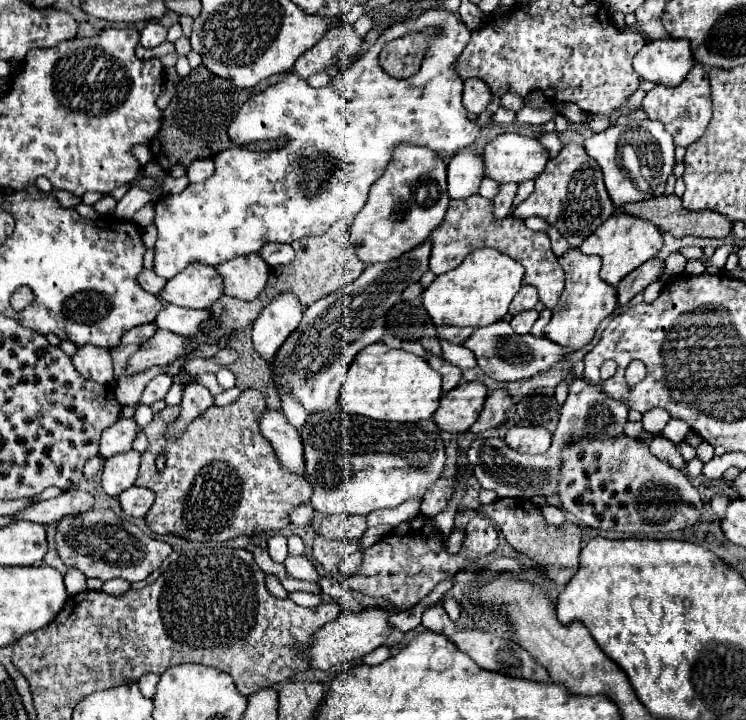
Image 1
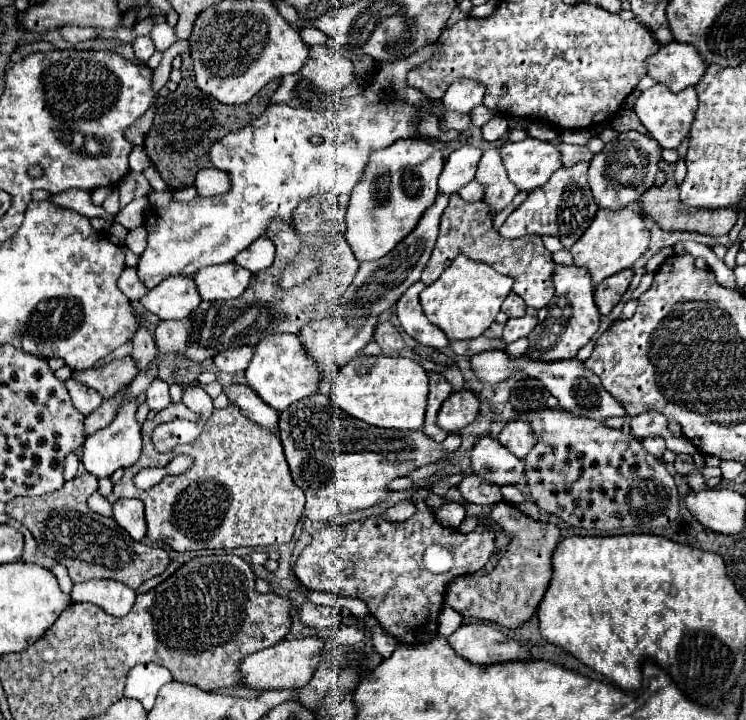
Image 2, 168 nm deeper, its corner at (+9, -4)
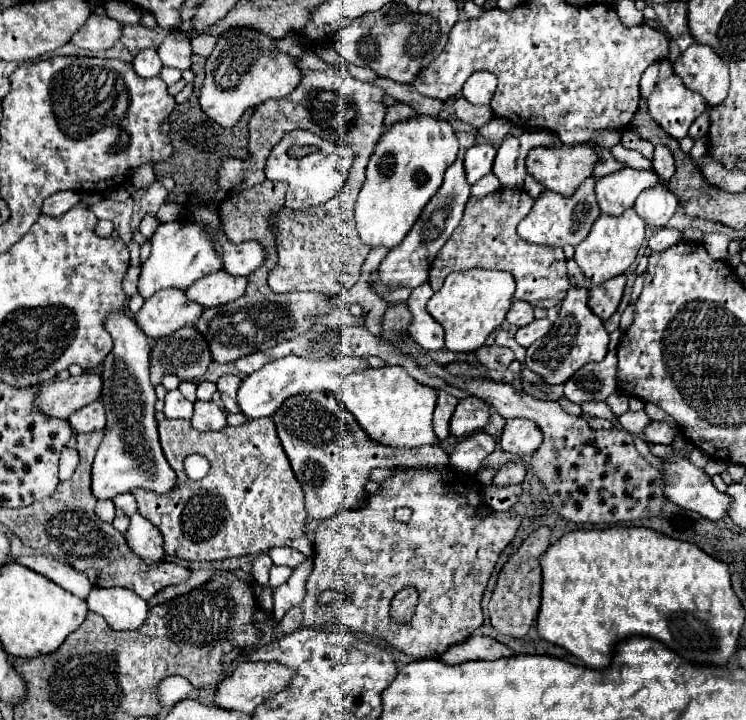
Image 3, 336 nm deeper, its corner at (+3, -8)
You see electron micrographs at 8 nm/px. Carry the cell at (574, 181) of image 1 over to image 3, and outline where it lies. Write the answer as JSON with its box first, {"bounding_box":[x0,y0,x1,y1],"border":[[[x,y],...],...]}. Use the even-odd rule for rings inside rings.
{"bounding_box":[517,180,601,246],"border":[[[587,180],[585,184],[581,184],[581,188],[577,188],[577,192],[573,196],[561,196],[557,192],[545,190],[533,204],[531,212],[519,222],[517,232],[523,236],[523,240],[531,242],[531,244],[543,244],[543,246],[575,246],[579,242],[583,242],[593,226],[593,222],[599,218],[601,210],[595,202],[595,180]]]}

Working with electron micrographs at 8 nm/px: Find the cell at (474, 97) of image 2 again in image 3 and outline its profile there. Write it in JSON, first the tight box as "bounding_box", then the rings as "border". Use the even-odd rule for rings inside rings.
{"bounding_box":[463,72,497,104],"border":[[[475,72],[463,86],[463,96],[471,104],[489,104],[497,88],[497,78],[491,72]]]}

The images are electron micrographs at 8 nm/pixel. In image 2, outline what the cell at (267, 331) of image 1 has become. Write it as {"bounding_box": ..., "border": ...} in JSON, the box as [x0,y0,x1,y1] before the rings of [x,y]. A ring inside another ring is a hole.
{"bounding_box":[245,334,317,410],"border":[[[273,334],[255,344],[255,354],[245,370],[249,386],[275,410],[287,410],[297,400],[309,396],[317,388],[317,376],[313,374],[313,360],[303,352],[303,346],[295,334]]]}

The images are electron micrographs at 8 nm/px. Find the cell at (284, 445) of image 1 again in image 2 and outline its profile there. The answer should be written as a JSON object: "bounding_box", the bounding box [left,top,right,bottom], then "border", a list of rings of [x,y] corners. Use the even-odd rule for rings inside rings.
{"bounding_box":[223,384,279,434],"border":[[[235,384],[235,386],[223,386],[223,390],[231,398],[231,402],[237,404],[251,422],[259,424],[261,428],[273,434],[279,434],[279,412],[269,404],[265,404],[259,396],[255,396],[251,388],[243,384]]]}

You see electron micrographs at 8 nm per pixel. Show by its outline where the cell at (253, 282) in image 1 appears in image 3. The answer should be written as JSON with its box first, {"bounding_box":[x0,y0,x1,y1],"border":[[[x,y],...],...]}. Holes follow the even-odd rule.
{"bounding_box":[185,270,247,308],"border":[[[219,270],[213,272],[211,276],[203,276],[197,282],[193,282],[185,290],[185,294],[191,302],[203,308],[215,308],[243,296],[245,288],[247,288],[247,278],[231,276],[225,270]]]}

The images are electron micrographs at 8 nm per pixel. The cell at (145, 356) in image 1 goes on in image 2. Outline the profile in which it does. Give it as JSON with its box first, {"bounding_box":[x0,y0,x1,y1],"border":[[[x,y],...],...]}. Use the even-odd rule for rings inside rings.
{"bounding_box":[73,356,139,398],"border":[[[123,356],[119,360],[113,360],[107,366],[101,366],[101,368],[73,372],[73,376],[79,382],[83,382],[85,386],[91,386],[97,392],[101,392],[103,398],[111,398],[117,392],[121,392],[137,376],[137,372],[139,372],[139,368],[137,368],[135,358]]]}

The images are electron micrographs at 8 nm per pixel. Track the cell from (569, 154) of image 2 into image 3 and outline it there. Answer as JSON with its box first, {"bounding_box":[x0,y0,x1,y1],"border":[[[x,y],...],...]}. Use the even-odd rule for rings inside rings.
{"bounding_box":[597,148,625,178],"border":[[[597,148],[597,152],[599,152],[599,156],[601,156],[601,164],[597,164],[597,178],[601,178],[601,176],[607,176],[607,174],[613,174],[613,172],[617,172],[617,170],[621,170],[621,168],[625,168],[625,164],[623,162],[619,162],[619,160],[615,160],[615,156],[611,154],[611,150],[609,148]]]}

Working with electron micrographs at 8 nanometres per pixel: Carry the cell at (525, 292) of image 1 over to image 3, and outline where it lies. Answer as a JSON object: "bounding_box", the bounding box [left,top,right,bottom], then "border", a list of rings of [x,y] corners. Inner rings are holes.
{"bounding_box":[507,302,533,326],"border":[[[513,302],[511,310],[507,312],[507,322],[515,324],[515,326],[525,326],[529,322],[533,322],[533,306],[529,306],[527,302]]]}

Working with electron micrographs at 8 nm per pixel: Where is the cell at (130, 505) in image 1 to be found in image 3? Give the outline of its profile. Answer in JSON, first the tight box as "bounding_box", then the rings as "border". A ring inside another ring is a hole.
{"bounding_box":[125,514,165,564],"border":[[[141,514],[131,516],[129,530],[125,532],[125,540],[133,554],[143,558],[147,564],[157,564],[165,560],[163,552],[163,536],[159,528],[155,528],[149,520],[145,520]]]}

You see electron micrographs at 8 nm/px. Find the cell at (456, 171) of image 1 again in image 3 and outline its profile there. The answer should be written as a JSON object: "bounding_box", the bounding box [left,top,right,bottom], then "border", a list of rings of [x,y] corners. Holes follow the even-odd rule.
{"bounding_box":[465,142,495,184],"border":[[[489,142],[483,144],[473,144],[467,152],[465,152],[465,172],[467,172],[467,180],[471,184],[475,184],[477,180],[481,180],[485,174],[491,172],[493,168],[493,160],[495,160],[495,146]]]}

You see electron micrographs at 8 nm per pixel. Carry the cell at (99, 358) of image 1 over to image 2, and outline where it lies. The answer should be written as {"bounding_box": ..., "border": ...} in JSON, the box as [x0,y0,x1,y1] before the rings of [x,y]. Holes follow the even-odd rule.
{"bounding_box":[65,376,103,416],"border":[[[73,376],[65,382],[67,390],[69,390],[69,396],[75,404],[75,408],[79,408],[79,412],[85,412],[85,416],[89,412],[93,412],[95,408],[99,408],[99,404],[103,402],[103,396],[99,392],[95,392],[93,388],[81,384],[79,380],[75,380]]]}

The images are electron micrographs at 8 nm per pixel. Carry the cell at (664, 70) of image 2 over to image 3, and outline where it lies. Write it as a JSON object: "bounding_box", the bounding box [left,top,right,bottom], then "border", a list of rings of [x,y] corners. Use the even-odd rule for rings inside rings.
{"bounding_box":[675,44,729,108],"border":[[[691,44],[675,62],[675,74],[681,76],[687,88],[697,90],[707,100],[709,108],[719,106],[729,92],[729,68],[713,48]]]}

